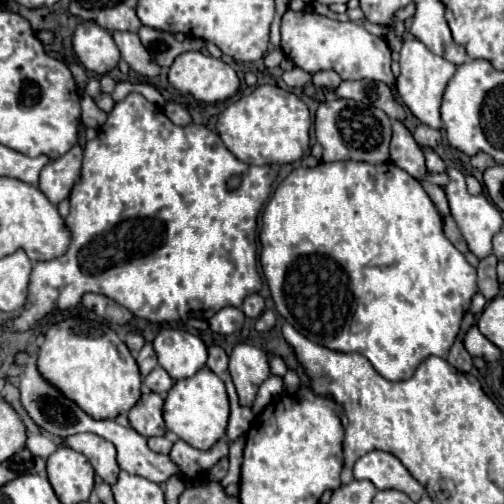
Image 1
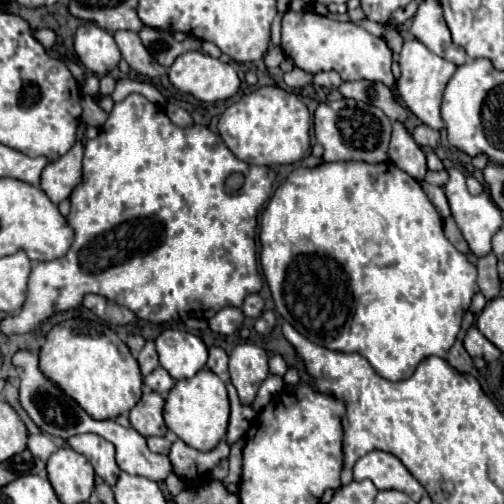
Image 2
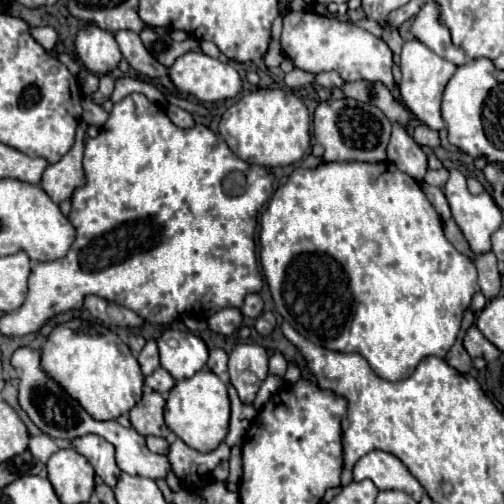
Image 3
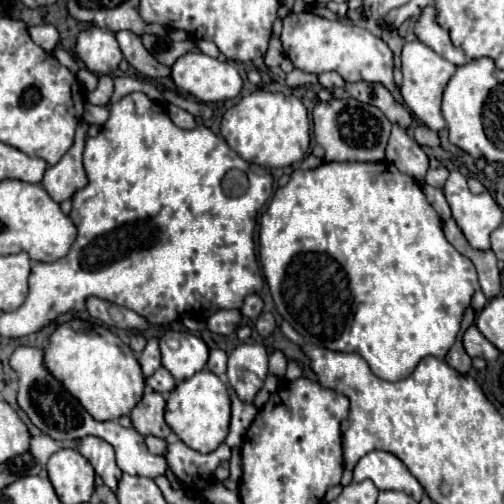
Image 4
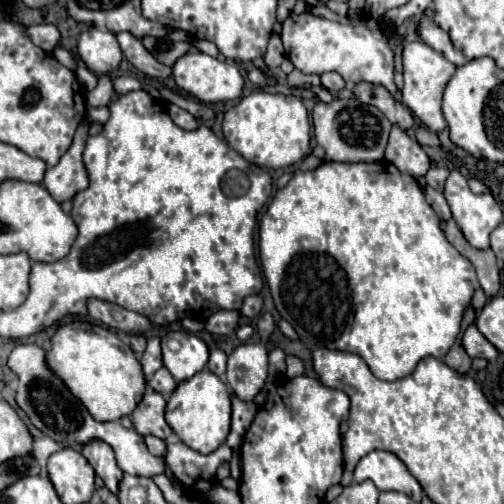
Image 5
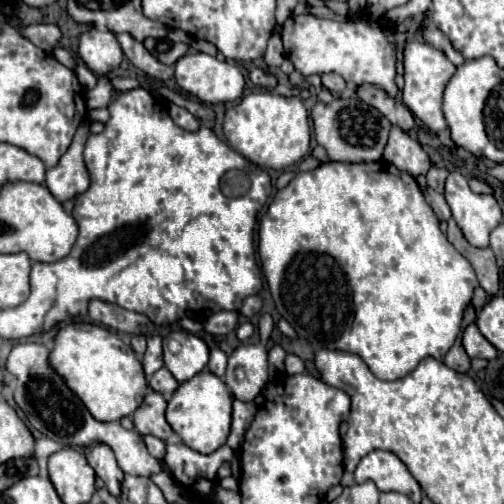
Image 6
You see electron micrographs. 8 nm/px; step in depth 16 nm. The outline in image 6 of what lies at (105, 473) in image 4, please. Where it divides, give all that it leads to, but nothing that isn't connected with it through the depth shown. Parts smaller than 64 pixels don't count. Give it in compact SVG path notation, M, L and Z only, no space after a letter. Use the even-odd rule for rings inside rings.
M98 442L98 444L86 446L84 456L88 458L88 464L96 470L96 474L104 480L110 494L120 496L120 482L124 478L124 472L118 468L112 448L108 448L108 444Z

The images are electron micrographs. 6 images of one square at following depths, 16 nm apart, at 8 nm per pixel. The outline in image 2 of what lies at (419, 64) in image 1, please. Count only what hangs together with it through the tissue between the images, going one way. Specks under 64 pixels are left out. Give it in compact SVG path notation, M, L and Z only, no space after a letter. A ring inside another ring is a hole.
M408 40L402 46L400 52L400 78L396 82L398 94L402 98L402 102L408 106L408 110L426 126L434 128L434 130L442 130L444 122L440 118L440 104L442 104L442 94L444 88L448 84L448 80L452 78L452 74L456 72L456 66L440 56L436 56L434 52L430 52L420 40Z

